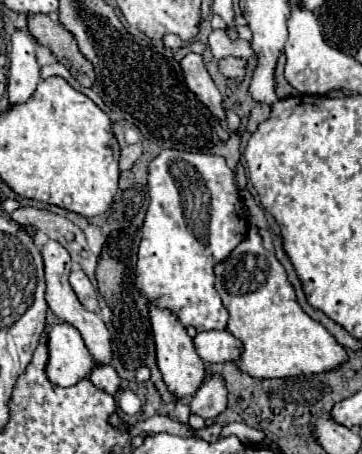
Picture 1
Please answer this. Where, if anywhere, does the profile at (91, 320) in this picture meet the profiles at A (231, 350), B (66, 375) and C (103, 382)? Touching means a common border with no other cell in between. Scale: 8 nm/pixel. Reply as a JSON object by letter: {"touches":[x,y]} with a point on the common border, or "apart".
{"A":"apart","B":{"touches":[81,339]},"C":{"touches":[103,363]}}

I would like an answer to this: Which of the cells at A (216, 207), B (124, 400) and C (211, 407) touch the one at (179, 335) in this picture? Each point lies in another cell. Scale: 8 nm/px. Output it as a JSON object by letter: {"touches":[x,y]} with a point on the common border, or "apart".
{"A":{"touches":[171,311]},"B":"apart","C":{"touches":[197,389]}}

